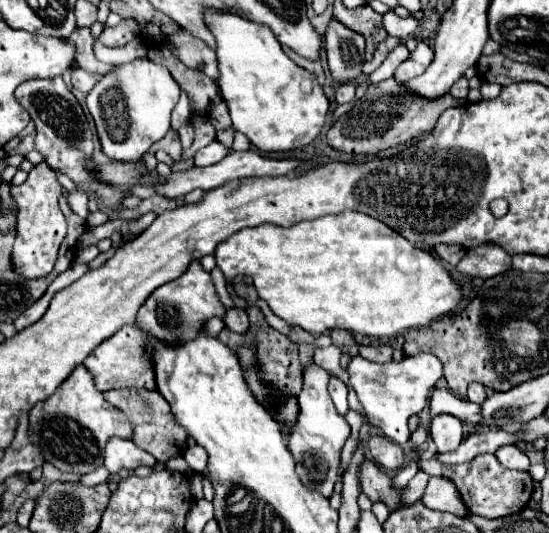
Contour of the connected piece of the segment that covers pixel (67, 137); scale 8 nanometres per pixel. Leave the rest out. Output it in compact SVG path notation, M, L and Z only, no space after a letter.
M52 77L52 79L28 79L18 85L16 89L16 99L20 105L30 113L32 121L36 123L36 149L46 157L46 163L60 171L66 173L76 185L86 185L90 187L104 205L116 209L122 207L120 201L124 199L124 193L112 185L100 183L94 173L86 167L92 155L92 131L86 121L86 115L72 95L72 91L64 85L62 77Z

